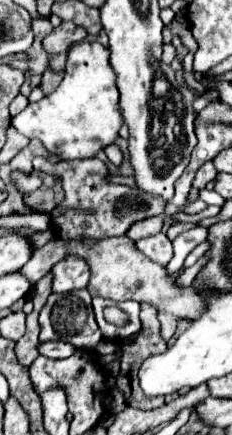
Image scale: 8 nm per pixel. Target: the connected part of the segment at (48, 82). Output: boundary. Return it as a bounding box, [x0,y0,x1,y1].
[41,70,63,92]

